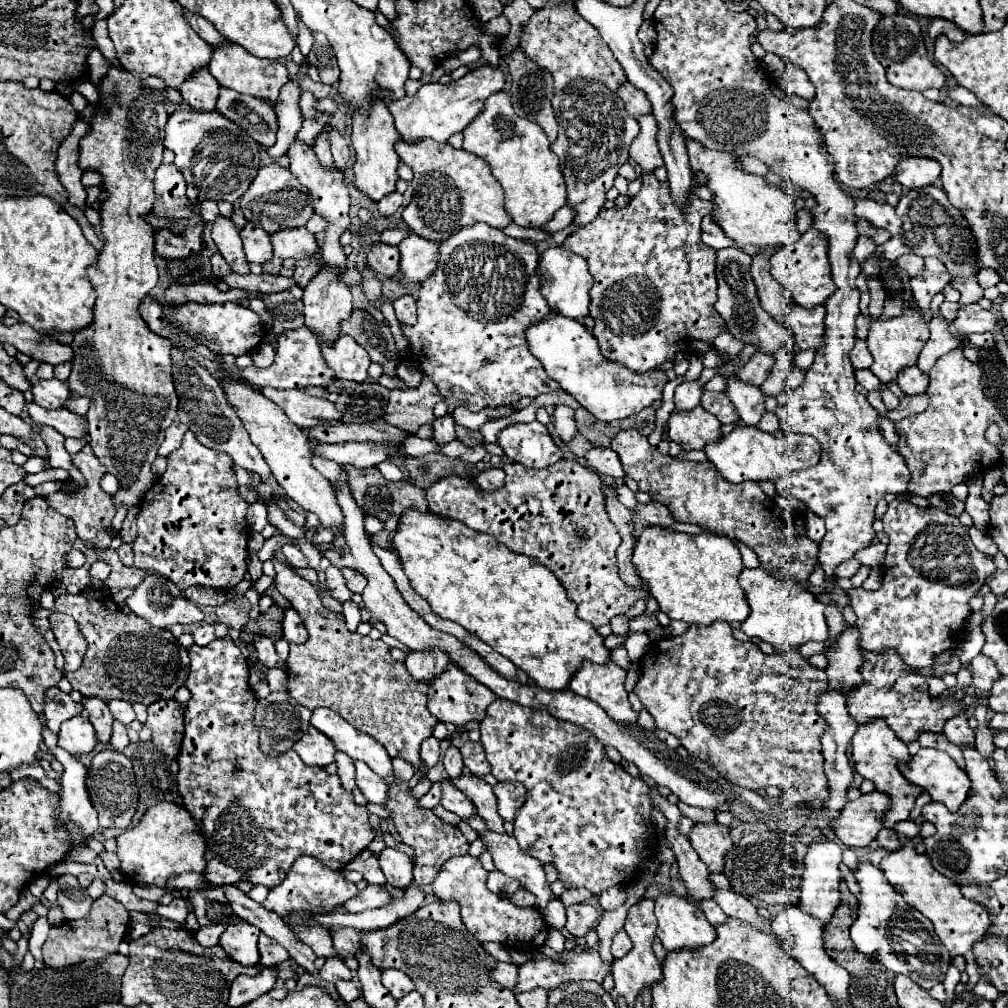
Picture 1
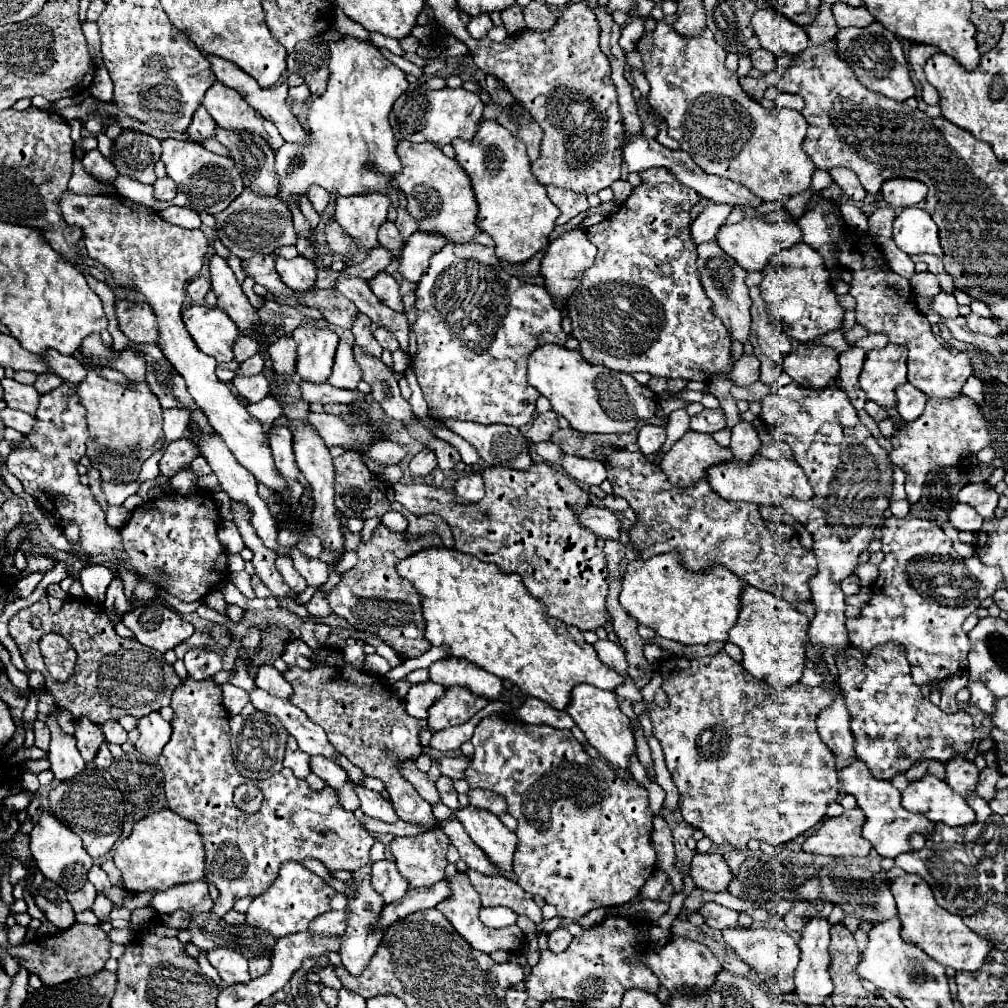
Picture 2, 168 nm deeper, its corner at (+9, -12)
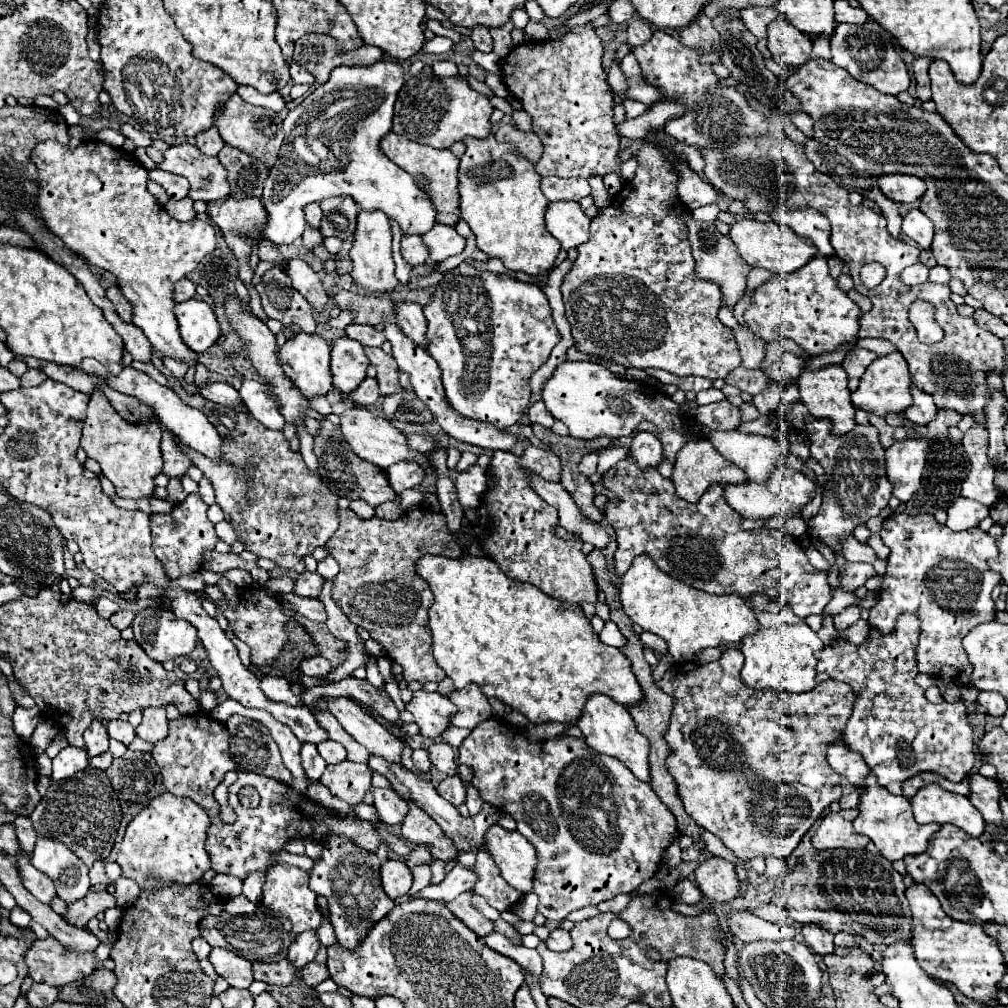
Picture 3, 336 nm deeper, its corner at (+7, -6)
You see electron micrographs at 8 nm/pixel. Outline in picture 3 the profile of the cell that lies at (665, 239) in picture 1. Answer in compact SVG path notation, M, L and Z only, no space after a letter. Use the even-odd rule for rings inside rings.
M650 128L648 134L642 138L642 146L636 152L638 158L638 170L634 174L634 178L630 182L624 184L624 188L612 198L610 206L602 208L600 214L592 220L590 224L590 240L586 244L578 246L578 258L574 262L574 268L564 276L562 282L562 296L564 296L564 306L566 306L566 320L572 326L572 336L574 336L574 346L580 352L586 354L594 354L606 360L612 360L616 364L622 364L626 368L660 368L666 370L670 374L676 376L702 376L702 378L710 378L710 380L718 380L718 378L726 378L734 368L740 366L740 352L738 352L738 344L734 342L734 334L728 326L724 326L718 320L718 308L722 304L722 294L716 282L710 280L702 280L694 274L694 258L692 258L692 250L690 250L690 242L686 238L686 224L682 220L680 214L676 214L676 210L670 208L672 202L678 200L678 192L676 192L676 182L678 176L674 174L670 162L664 158L658 142L656 142L656 130Z

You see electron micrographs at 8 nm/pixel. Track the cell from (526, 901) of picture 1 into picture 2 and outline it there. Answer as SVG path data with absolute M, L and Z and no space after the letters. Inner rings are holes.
M482 908L480 918L484 924L488 924L492 928L510 926L510 924L516 924L516 920L518 920L516 912L512 912L510 908Z

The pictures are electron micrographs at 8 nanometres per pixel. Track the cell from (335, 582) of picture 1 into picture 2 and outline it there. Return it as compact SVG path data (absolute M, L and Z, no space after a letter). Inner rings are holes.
M316 592L316 594L312 596L312 600L306 604L306 608L308 608L308 612L310 612L314 618L326 618L326 616L332 614L332 608L330 608L328 598L326 598L324 592Z

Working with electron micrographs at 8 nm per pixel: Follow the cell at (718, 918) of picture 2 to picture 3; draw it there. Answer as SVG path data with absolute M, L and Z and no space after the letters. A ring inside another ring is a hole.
M734 912L730 918L728 918L728 926L734 934L734 938L742 944L746 942L756 942L756 940L772 940L772 942L780 942L780 940L788 940L788 938L794 938L794 928L784 924L778 926L778 924L770 924L754 914L748 914L748 912Z

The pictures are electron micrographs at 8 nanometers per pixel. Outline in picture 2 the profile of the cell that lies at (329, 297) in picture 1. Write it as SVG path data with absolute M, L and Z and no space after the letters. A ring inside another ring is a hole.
M302 322L292 338L298 344L296 372L304 380L326 382L332 372L334 352L340 342L338 334L330 326L314 326L312 322Z

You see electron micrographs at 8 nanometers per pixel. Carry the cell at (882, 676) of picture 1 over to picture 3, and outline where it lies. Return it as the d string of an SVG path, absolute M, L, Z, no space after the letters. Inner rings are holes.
M900 614L894 632L888 636L866 638L858 646L846 642L844 638L836 638L832 644L824 646L818 654L814 654L818 672L826 672L830 678L842 680L854 690L856 706L852 718L846 724L842 740L850 750L858 752L864 758L868 768L878 778L878 784L882 786L890 782L904 782L920 772L936 772L950 782L962 782L976 762L972 726L968 722L966 704L962 700L954 704L932 704L926 700L924 690L914 682L914 676L918 674L914 654L919 636L920 618L916 614Z

